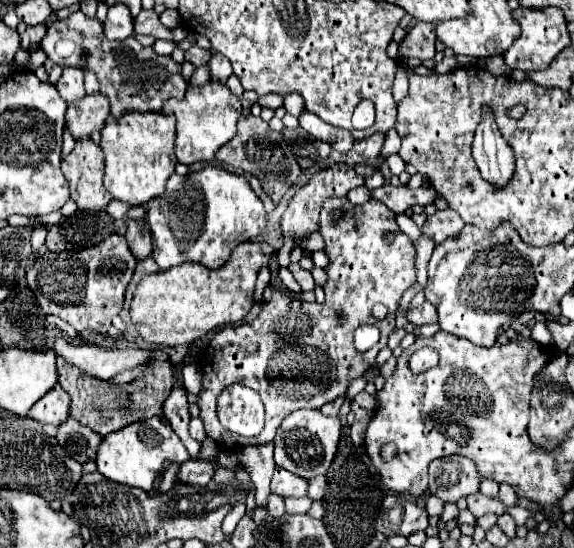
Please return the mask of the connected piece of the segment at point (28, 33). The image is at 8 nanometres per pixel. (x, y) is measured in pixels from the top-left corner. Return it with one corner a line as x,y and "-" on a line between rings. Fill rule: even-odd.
20,22
18,34
20,34
20,48
22,50
30,50
30,46
40,44
40,40
44,38
46,26
44,24
40,24
40,26
26,26
26,24

